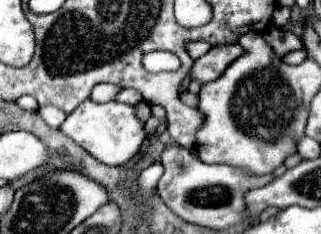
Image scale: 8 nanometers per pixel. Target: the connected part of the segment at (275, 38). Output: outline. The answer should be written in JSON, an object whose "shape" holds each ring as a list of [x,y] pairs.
{"shape":[[[269,26],[267,32],[263,32],[263,38],[267,40],[267,44],[273,48],[273,52],[279,58],[283,58],[287,52],[293,52],[293,50],[301,50],[303,48],[301,38],[297,38],[293,32],[283,30],[283,28]]]}

